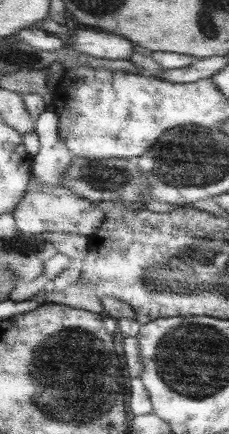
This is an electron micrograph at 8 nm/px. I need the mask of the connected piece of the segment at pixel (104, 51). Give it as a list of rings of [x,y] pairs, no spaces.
[[[91,28],[72,29],[71,40],[76,51],[90,54],[95,58],[127,60],[135,53],[135,46],[131,40],[117,34],[97,32]]]

